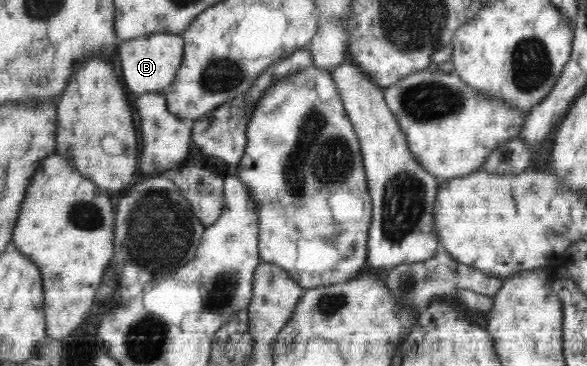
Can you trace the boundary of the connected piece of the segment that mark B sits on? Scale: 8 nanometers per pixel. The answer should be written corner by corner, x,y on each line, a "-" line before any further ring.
150,33
132,40
123,41
118,48
122,78
127,90
141,95
147,92
162,92
174,82
184,58
183,35
174,33

